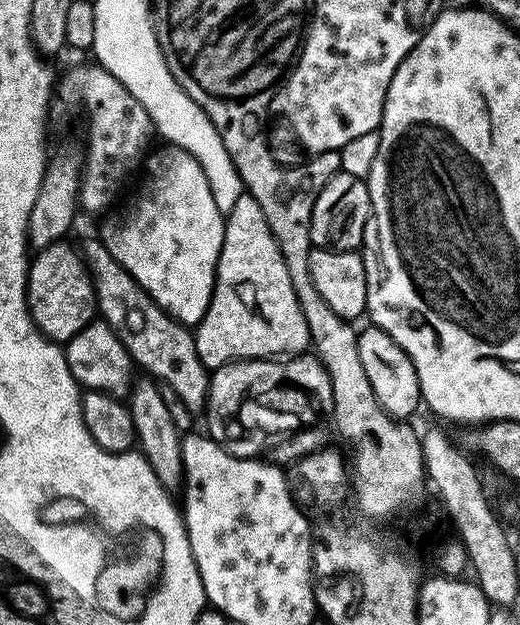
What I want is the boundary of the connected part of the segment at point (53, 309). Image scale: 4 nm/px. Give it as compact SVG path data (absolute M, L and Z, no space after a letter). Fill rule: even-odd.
M62 239L40 250L29 262L27 299L29 314L39 330L50 341L64 343L94 320L97 313L97 296L93 290L93 278L85 266L85 258L76 248Z

